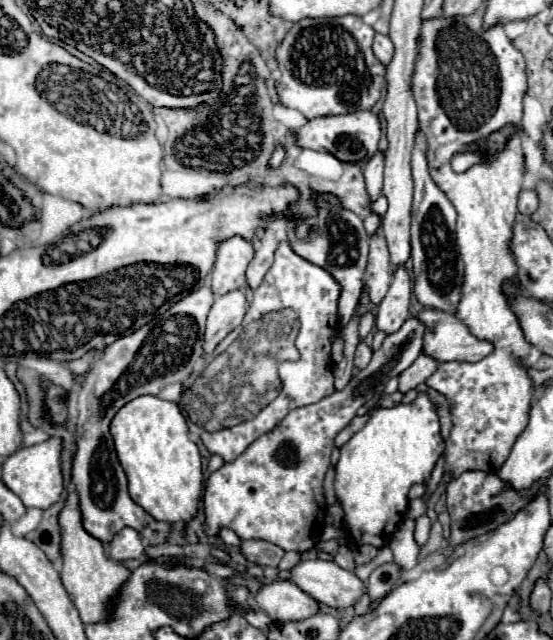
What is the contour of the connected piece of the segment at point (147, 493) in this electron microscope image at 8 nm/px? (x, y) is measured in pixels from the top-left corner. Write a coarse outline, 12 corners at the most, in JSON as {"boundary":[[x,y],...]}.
{"boundary":[[135,397],[109,431],[131,499],[191,519],[203,489],[181,409]]}

